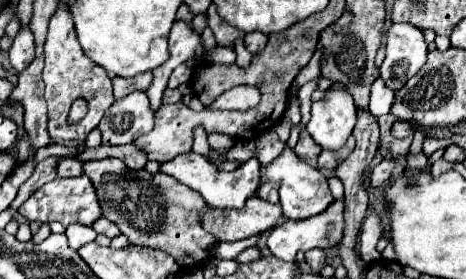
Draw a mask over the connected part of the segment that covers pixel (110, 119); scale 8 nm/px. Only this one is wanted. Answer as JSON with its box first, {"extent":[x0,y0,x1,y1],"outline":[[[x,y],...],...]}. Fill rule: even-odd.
{"extent":[99,90,155,144],"outline":[[[137,90],[121,100],[115,100],[105,112],[99,130],[103,134],[103,144],[131,144],[141,134],[151,132],[155,124],[153,110],[149,106],[147,94]]]}

